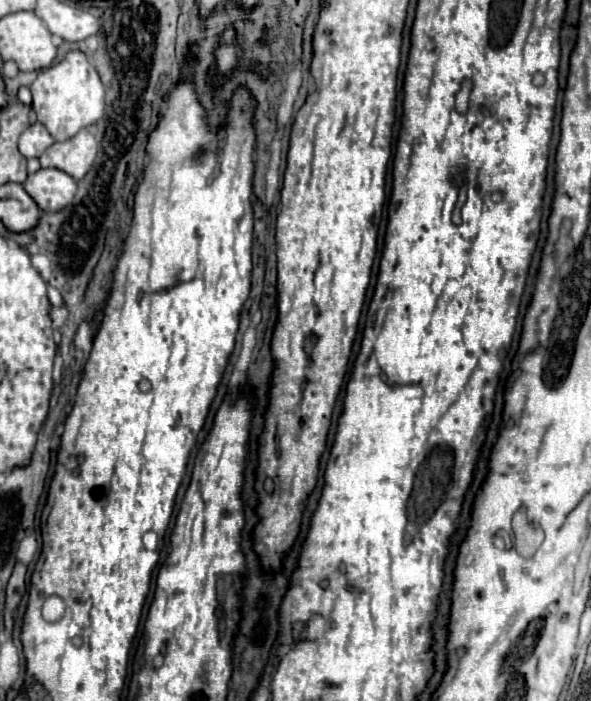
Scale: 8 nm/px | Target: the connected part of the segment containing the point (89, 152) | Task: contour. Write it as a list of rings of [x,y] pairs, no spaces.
[[[84,128],[76,136],[64,142],[54,142],[40,156],[40,164],[42,168],[64,170],[66,174],[74,176],[74,180],[80,180],[92,168],[96,152],[98,152],[98,142],[88,132],[88,128]]]

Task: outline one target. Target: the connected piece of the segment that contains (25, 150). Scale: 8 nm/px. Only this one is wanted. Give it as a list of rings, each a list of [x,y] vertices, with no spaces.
[[[36,122],[22,132],[18,150],[22,152],[24,158],[38,158],[52,142],[54,142],[54,138],[50,136],[50,132],[40,122]]]

